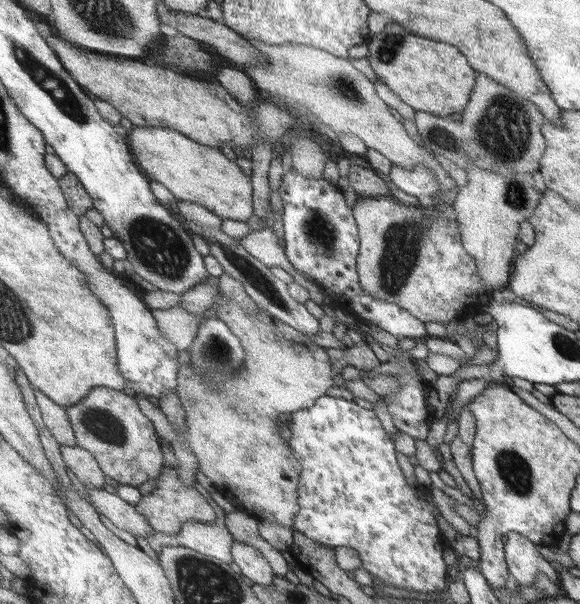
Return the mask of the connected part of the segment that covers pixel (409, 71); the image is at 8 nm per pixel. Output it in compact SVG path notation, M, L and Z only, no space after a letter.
M400 24L390 25L386 33L372 37L370 42L370 63L374 73L389 89L415 111L425 111L434 116L448 118L452 113L463 113L468 107L474 88L477 86L477 71L470 61L454 45L438 43L421 36L408 35Z

